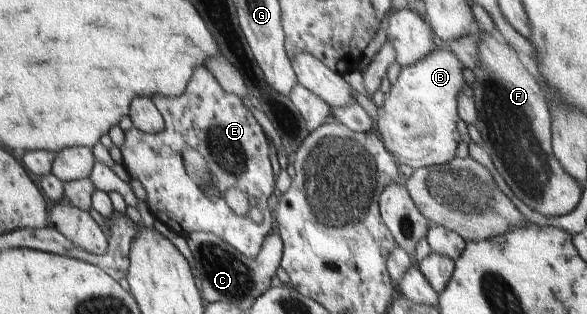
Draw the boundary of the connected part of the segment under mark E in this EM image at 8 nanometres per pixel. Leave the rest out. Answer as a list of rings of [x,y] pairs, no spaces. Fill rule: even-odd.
[[[205,65],[198,66],[186,92],[180,97],[156,95],[151,99],[156,103],[156,107],[166,120],[165,130],[153,134],[143,132],[133,126],[125,133],[125,142],[120,148],[123,156],[122,166],[131,178],[137,179],[143,184],[147,192],[146,202],[151,213],[161,223],[182,237],[187,238],[188,234],[195,231],[213,233],[226,240],[246,257],[257,259],[267,238],[269,238],[268,234],[273,230],[273,224],[275,224],[273,216],[267,208],[267,202],[273,194],[277,195],[275,188],[277,176],[275,176],[275,168],[273,168],[273,162],[269,156],[269,140],[263,132],[261,124],[257,122],[253,112],[243,103],[244,100],[241,100],[241,97],[235,93],[227,92]],[[192,144],[205,155],[209,163],[210,171],[218,185],[219,194],[216,196],[205,194],[199,188],[199,184],[189,176],[189,172],[183,164],[183,150]],[[229,188],[235,188],[249,198],[251,211],[246,215],[237,214],[233,208],[229,208],[229,204],[223,199],[221,192],[229,190]]]

